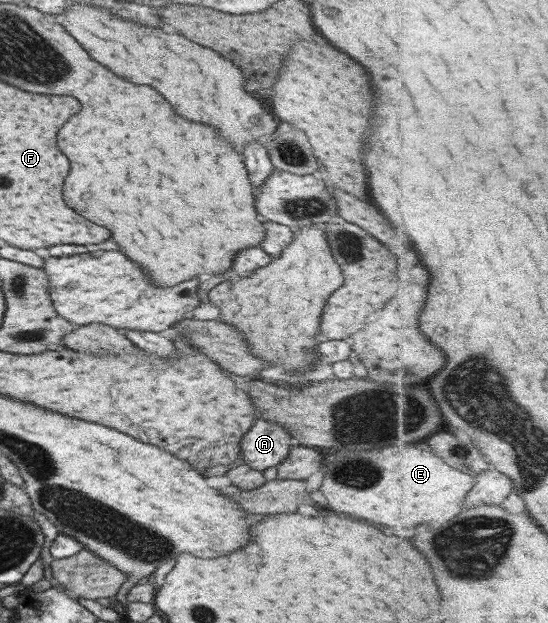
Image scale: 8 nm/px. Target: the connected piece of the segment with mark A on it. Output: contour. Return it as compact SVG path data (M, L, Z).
M261 418L241 436L239 455L252 470L262 472L280 464L292 445L295 441L285 428Z

